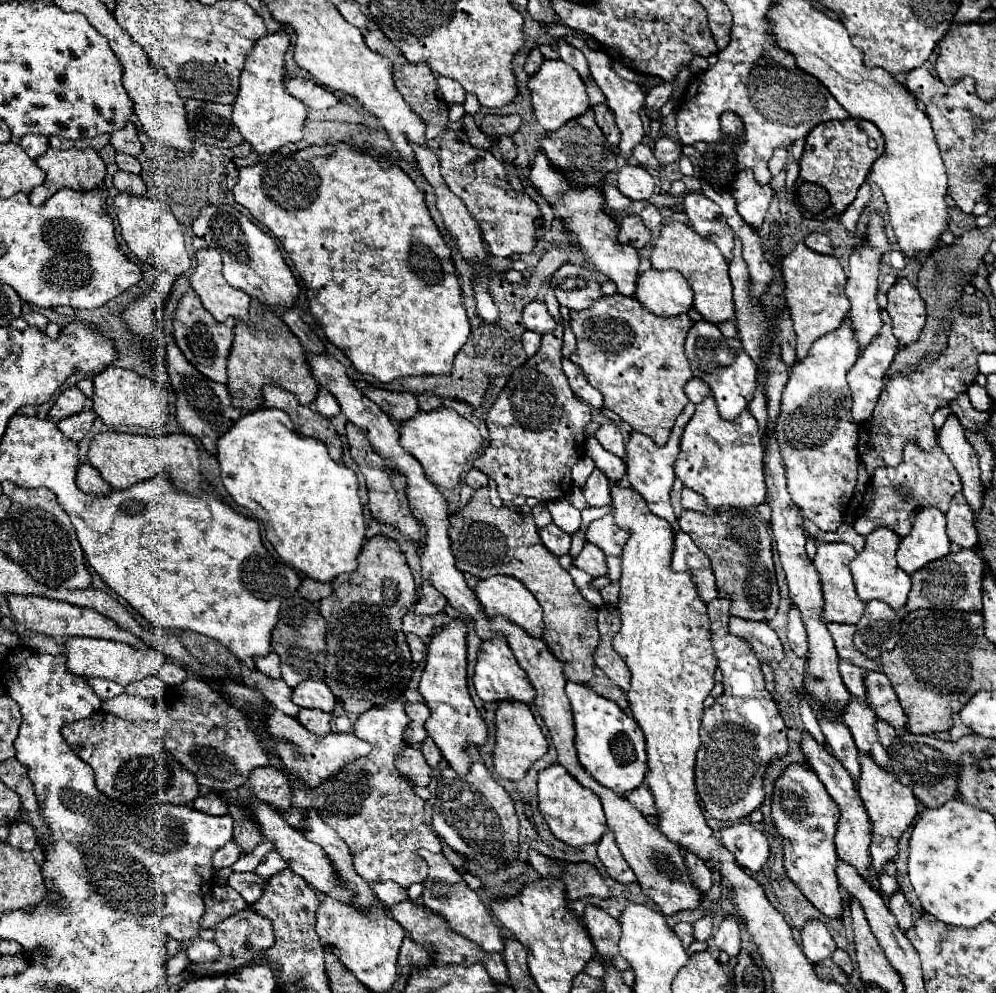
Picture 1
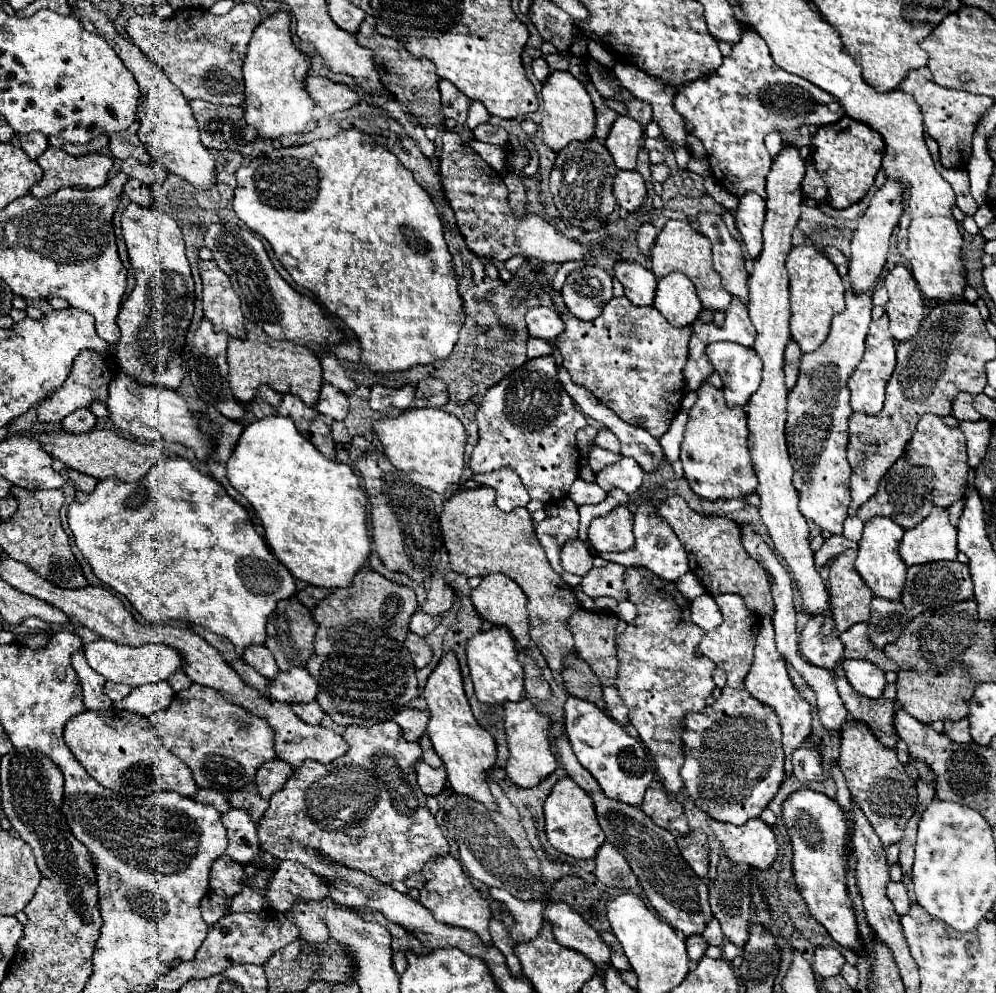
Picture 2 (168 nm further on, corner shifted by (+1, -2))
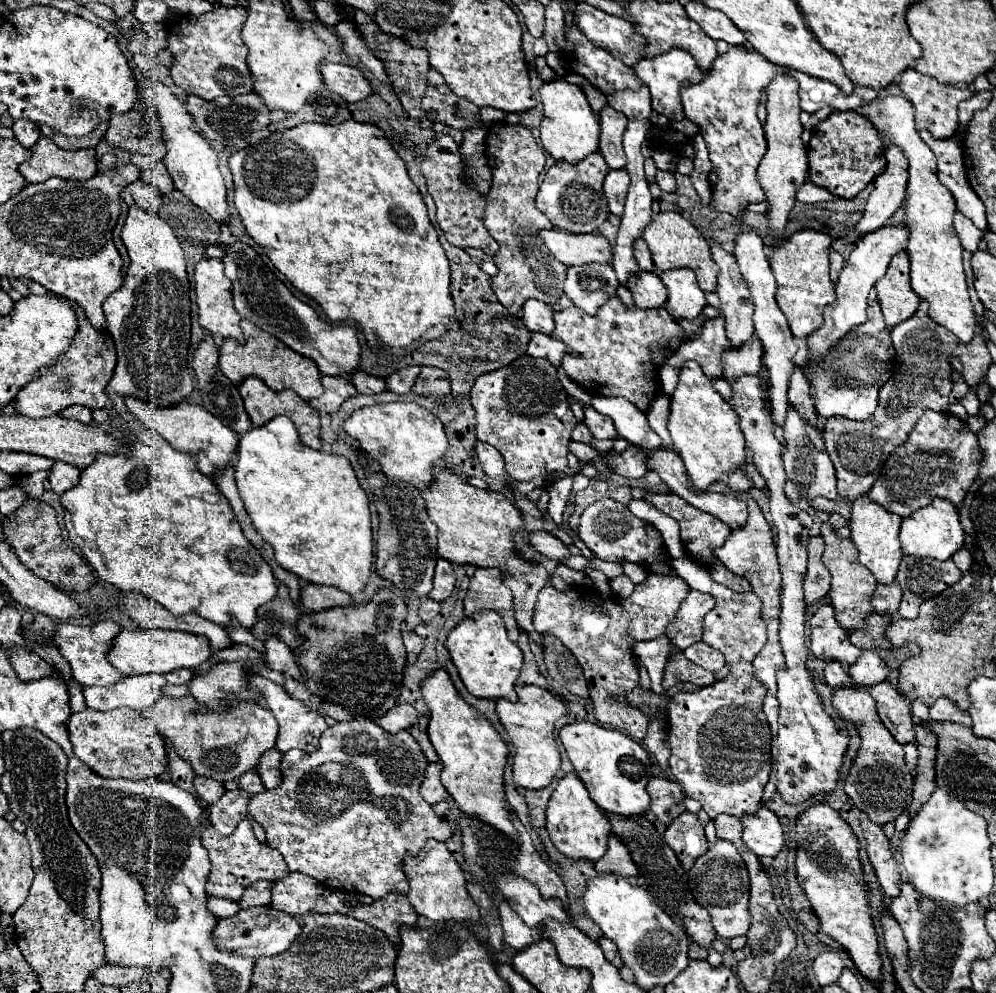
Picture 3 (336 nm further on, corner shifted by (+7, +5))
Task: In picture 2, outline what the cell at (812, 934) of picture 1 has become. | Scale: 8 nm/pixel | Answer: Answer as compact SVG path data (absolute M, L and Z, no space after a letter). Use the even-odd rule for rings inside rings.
M820 947L814 955L814 963L812 969L820 975L820 977L834 977L842 971L846 959L832 947Z

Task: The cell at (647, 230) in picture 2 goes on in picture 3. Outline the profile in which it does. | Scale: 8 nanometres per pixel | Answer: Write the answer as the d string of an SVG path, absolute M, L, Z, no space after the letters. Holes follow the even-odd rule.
M636 238L634 240L634 258L636 258L636 262L638 262L638 266L642 268L642 270L656 270L654 268L654 264L652 264L652 258L650 258L650 250L648 250L648 244L644 242L644 238Z

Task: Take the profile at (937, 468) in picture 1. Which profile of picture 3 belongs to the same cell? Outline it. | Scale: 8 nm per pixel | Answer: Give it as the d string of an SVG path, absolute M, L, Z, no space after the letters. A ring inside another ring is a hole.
M926 410L908 440L888 456L878 480L866 496L886 510L894 502L894 514L900 518L908 518L934 498L944 498L958 506L978 474L980 456L976 434L970 432L966 422L954 418L950 412Z

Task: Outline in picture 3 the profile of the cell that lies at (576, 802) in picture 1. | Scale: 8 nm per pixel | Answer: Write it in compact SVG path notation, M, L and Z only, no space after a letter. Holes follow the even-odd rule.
M566 774L556 790L552 792L552 798L546 808L546 830L554 846L568 858L574 860L592 860L596 862L606 852L606 840L610 834L610 824L602 810L594 804L594 800L588 796L586 786L576 774Z

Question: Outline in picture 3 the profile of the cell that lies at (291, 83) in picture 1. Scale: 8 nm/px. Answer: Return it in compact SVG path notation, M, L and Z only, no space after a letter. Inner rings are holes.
M324 64L320 66L320 74L326 88L342 96L346 102L358 102L368 94L372 94L368 80L358 68L344 66L344 64Z

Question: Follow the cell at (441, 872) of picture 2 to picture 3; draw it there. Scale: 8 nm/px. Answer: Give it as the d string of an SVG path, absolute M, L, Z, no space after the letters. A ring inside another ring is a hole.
M428 840L420 854L410 864L406 864L406 874L410 880L408 900L418 914L430 920L456 920L464 924L476 924L480 920L478 908L468 894L466 878L444 842Z

